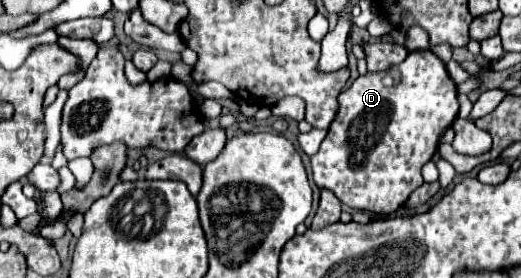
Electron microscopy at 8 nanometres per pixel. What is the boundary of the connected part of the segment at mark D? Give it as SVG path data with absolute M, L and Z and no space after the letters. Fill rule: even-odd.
M414 50L414 52L408 52L408 58L402 62L402 64L396 64L388 70L382 70L382 72L366 72L364 76L358 76L350 88L346 88L342 94L340 94L340 108L338 108L338 114L336 118L332 120L330 128L328 128L328 134L326 138L322 140L320 144L320 150L312 156L312 172L314 172L314 182L318 184L318 188L328 188L336 194L336 198L352 208L352 210L370 210L370 212L378 212L378 214L390 214L394 212L398 206L402 206L408 196L424 182L422 180L422 166L426 162L432 160L432 156L436 154L438 150L438 144L440 144L440 138L442 134L446 132L446 128L452 126L452 122L456 120L458 116L458 100L456 100L456 86L454 82L450 82L450 76L446 74L446 64L432 52L432 50Z

